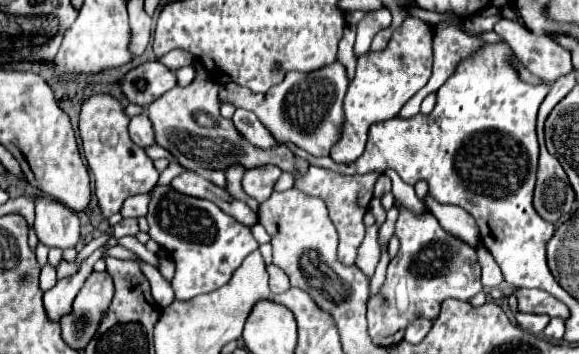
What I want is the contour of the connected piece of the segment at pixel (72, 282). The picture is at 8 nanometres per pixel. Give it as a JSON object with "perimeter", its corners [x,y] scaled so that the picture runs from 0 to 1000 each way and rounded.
{"perimeter":[[[164,706],[147,740],[136,746],[136,763],[126,780],[98,791],[98,802],[78,825],[74,859],[78,859],[78,876],[88,904],[105,904],[109,887],[123,881],[123,859],[126,859],[133,825],[140,819],[147,791],[161,774],[161,746],[174,723],[178,723],[178,706]]]}

